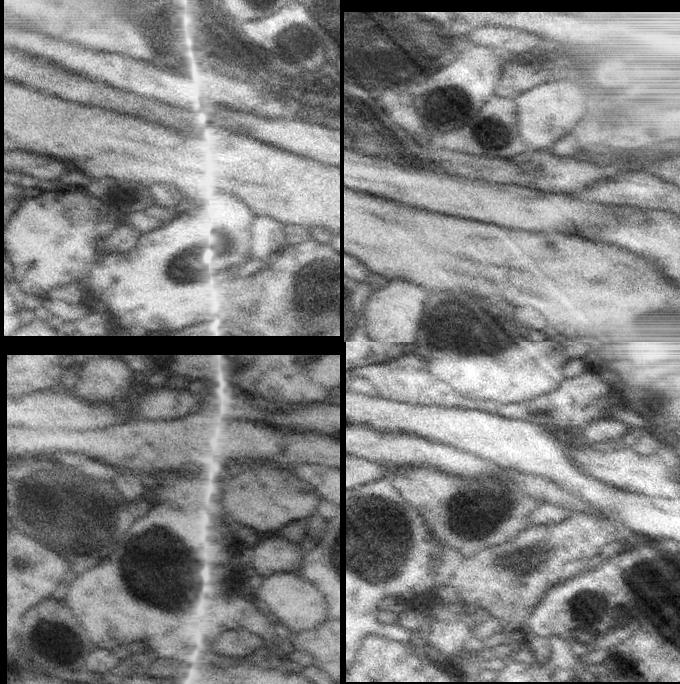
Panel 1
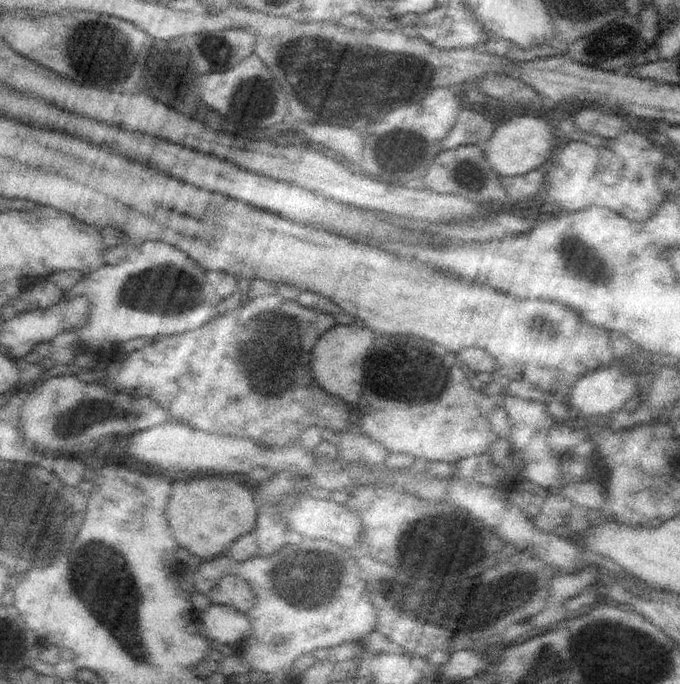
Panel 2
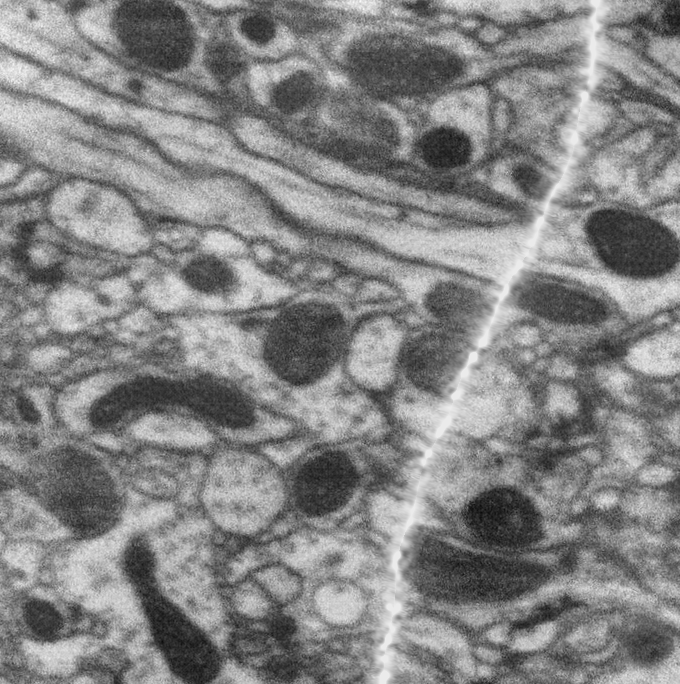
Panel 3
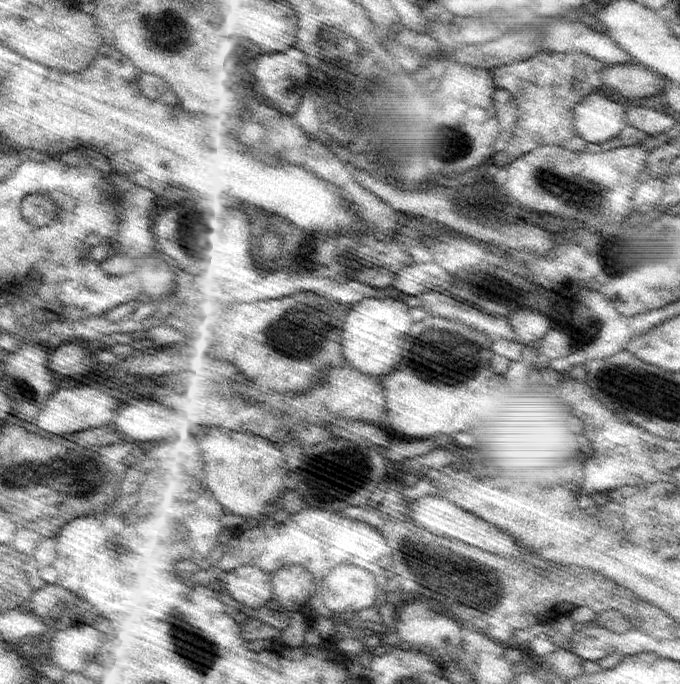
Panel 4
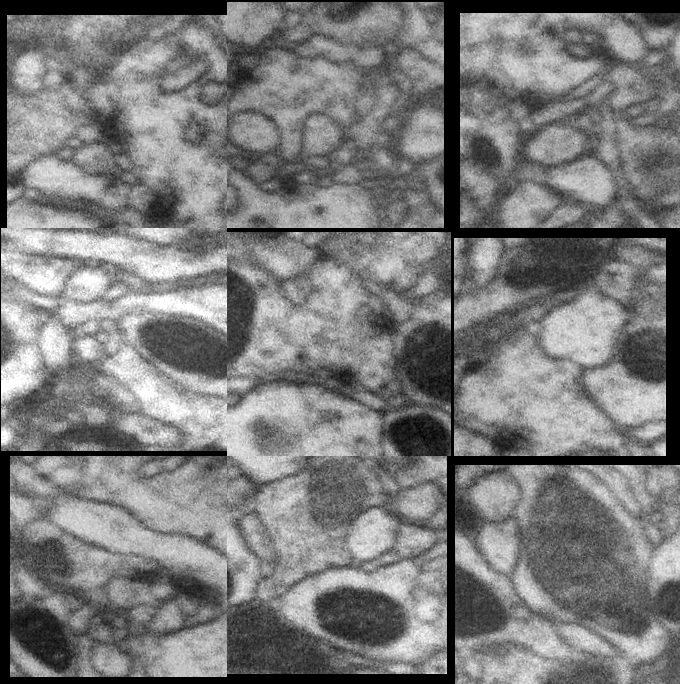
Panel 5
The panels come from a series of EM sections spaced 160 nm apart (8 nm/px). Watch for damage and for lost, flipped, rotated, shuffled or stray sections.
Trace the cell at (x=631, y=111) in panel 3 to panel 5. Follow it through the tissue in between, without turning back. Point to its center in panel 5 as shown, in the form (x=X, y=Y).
(x=413, y=541)

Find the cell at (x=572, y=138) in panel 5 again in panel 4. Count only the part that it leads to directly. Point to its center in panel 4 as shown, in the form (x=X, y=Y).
(x=71, y=360)

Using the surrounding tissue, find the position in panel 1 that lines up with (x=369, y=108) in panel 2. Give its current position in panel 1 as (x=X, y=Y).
(x=410, y=74)

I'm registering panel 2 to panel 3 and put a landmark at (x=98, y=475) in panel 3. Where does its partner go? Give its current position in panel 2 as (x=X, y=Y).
(x=62, y=497)

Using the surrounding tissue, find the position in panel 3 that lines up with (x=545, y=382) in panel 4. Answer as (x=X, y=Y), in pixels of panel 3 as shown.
(x=546, y=381)

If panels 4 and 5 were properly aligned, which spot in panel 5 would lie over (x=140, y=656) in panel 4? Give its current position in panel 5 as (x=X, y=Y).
(x=174, y=217)

